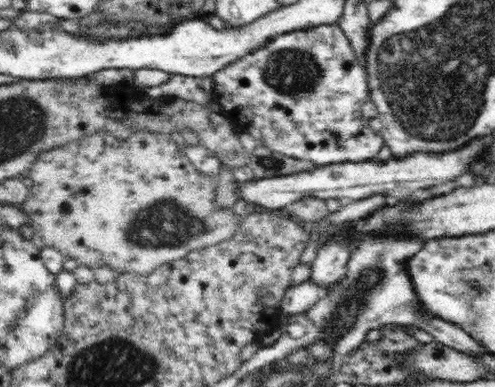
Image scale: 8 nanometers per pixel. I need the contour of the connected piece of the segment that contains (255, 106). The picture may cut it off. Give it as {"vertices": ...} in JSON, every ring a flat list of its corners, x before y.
{"vertices":[[322,24,305,30,296,30,276,36,273,40,266,42,254,51,248,52,226,67,219,69,211,75,213,79,213,99,221,106,224,116,230,118,236,128,250,134,256,140,258,146,265,146,271,151,282,153,287,157,311,161,316,165,328,165,338,162,361,162,366,160,374,160,380,149,384,147,383,137,375,133,369,127,369,121,362,116,362,104,368,100,369,85,367,80,367,71,362,62,356,58,356,52,350,46,350,40,346,38,346,34,342,31,339,24]]}

